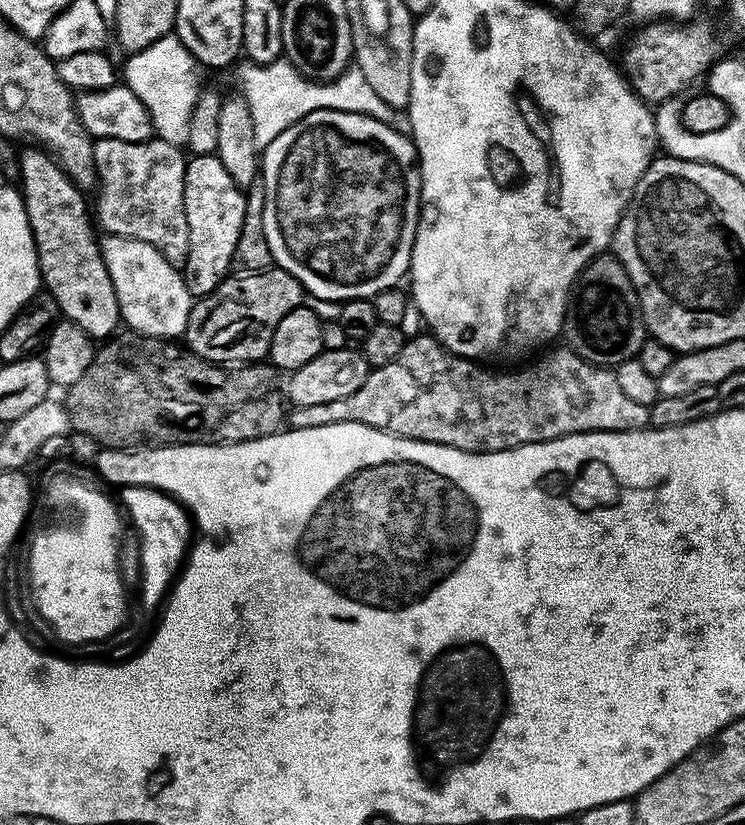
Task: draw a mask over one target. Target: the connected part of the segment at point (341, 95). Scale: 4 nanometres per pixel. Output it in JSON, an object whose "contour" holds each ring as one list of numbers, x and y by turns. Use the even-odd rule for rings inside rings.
{"contour":[[283,58,265,65,244,62,236,72,236,80,240,83,239,95,244,97,246,106,250,106,250,118,254,118,254,146,257,150,270,146,270,142,274,142,282,130,294,126,294,122,306,114,314,114,314,110,325,108,364,114,387,124,392,124,395,116,398,116,397,109,386,106,386,102,378,98,370,82,366,82,366,74,355,66,349,66,336,80,321,82,306,79]]}

